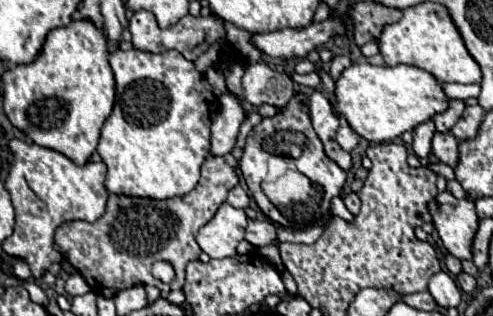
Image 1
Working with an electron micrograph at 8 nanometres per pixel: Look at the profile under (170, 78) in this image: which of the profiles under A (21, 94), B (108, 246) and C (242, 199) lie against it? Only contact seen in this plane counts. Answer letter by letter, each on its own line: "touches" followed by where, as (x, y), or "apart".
A: touches (114, 99)
B: touches (166, 198)
C: apart

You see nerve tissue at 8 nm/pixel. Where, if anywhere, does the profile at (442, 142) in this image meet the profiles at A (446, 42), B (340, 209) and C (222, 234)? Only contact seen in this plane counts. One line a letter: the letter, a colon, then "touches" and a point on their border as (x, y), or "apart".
A: apart
B: apart
C: apart

